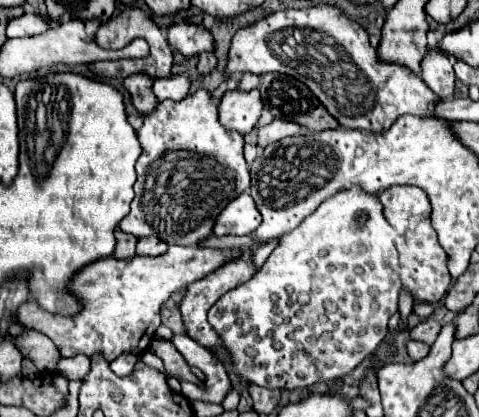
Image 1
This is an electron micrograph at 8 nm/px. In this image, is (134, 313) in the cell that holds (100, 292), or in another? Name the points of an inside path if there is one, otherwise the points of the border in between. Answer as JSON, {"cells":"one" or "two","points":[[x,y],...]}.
{"cells":"one","points":[[114,296],[130,308]]}

